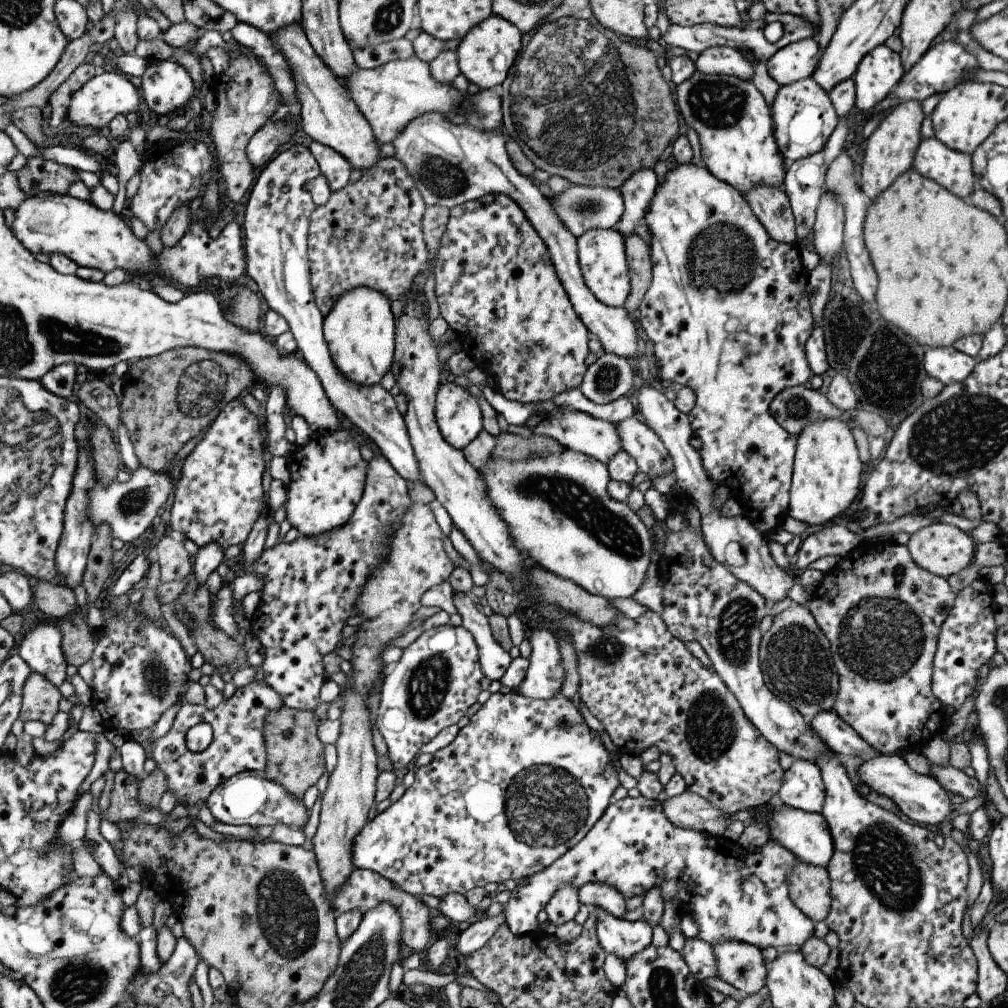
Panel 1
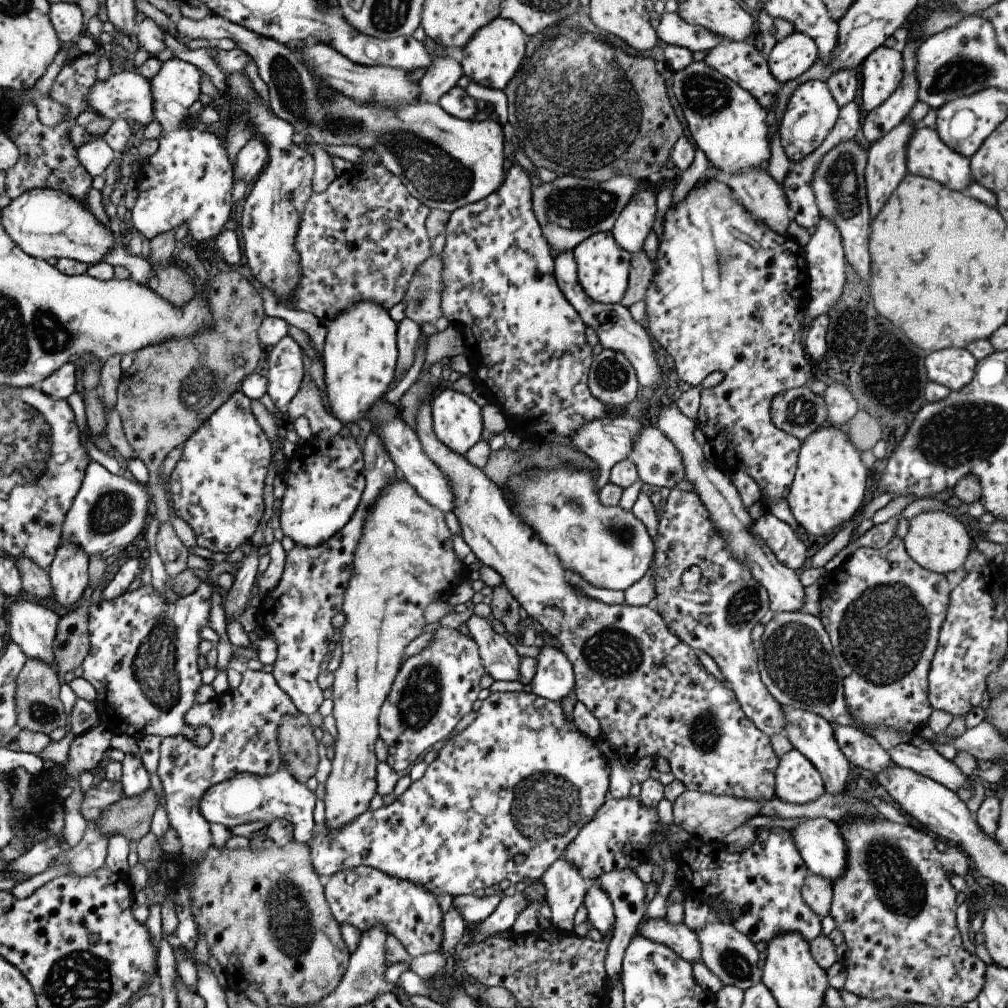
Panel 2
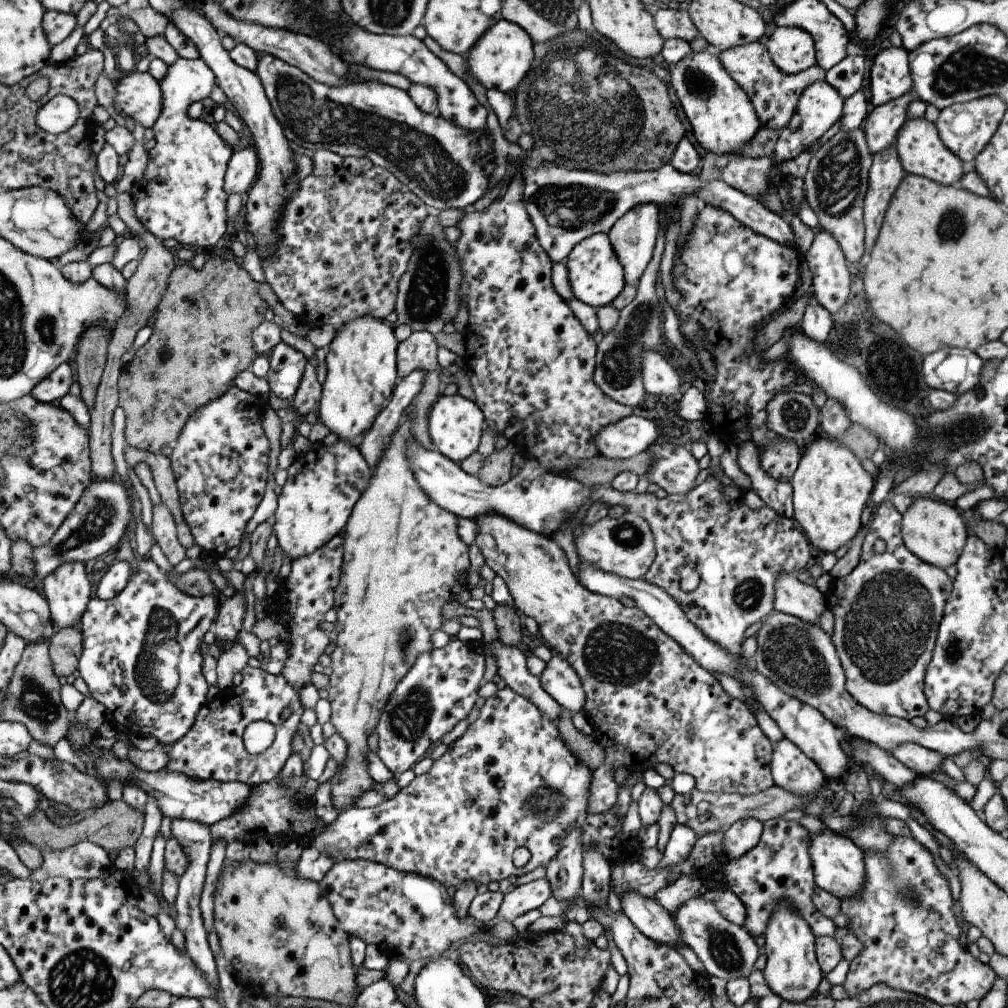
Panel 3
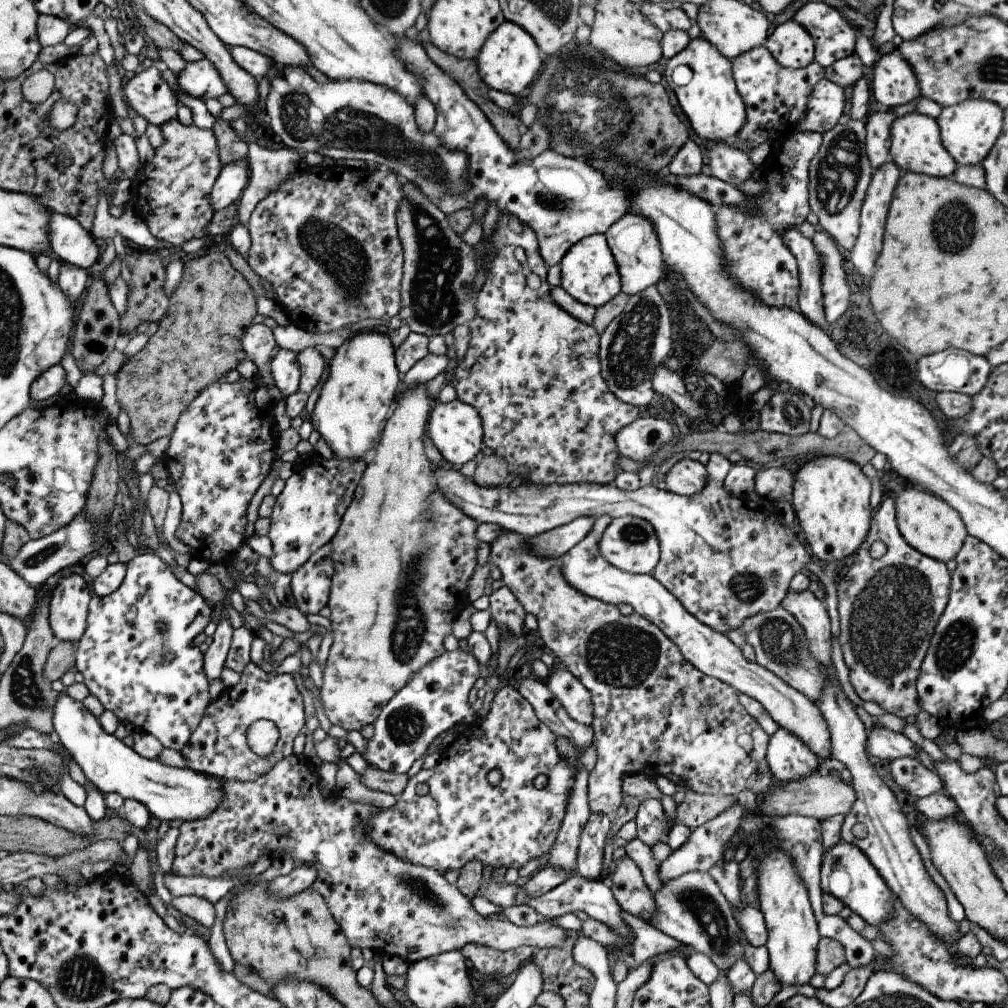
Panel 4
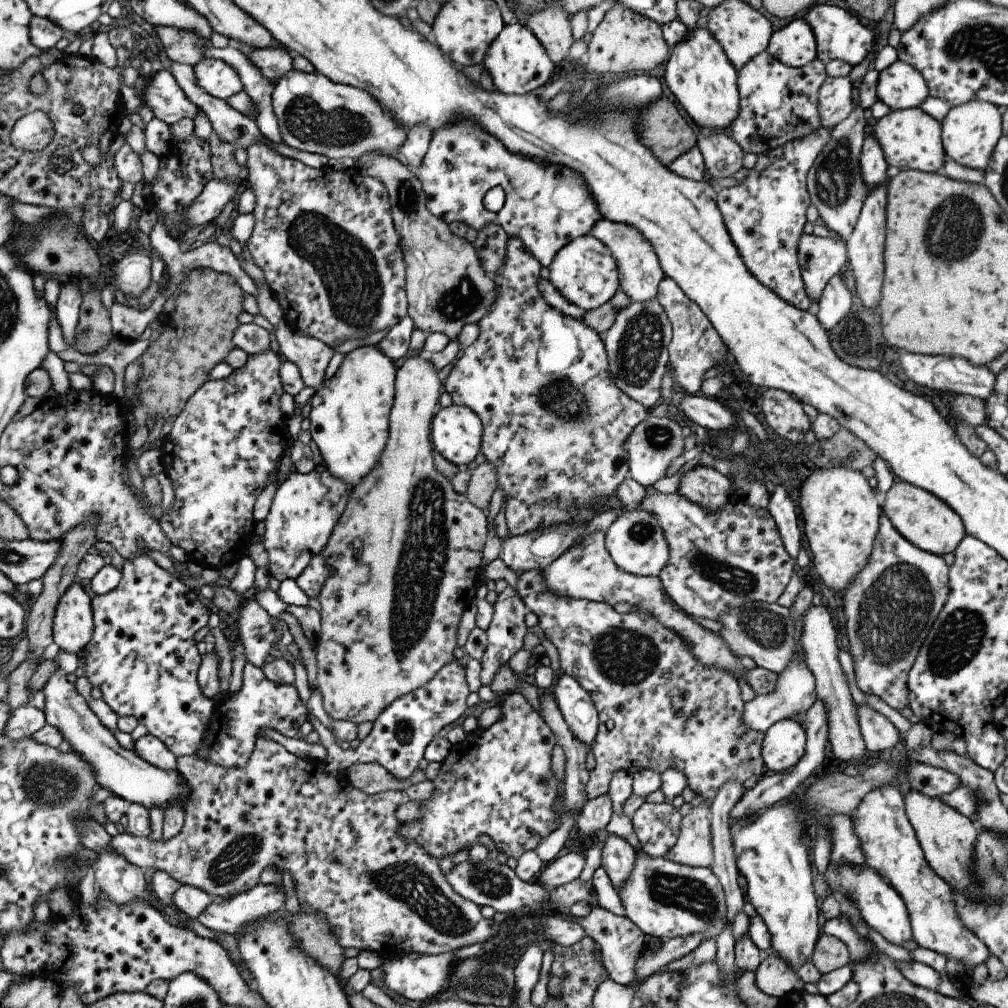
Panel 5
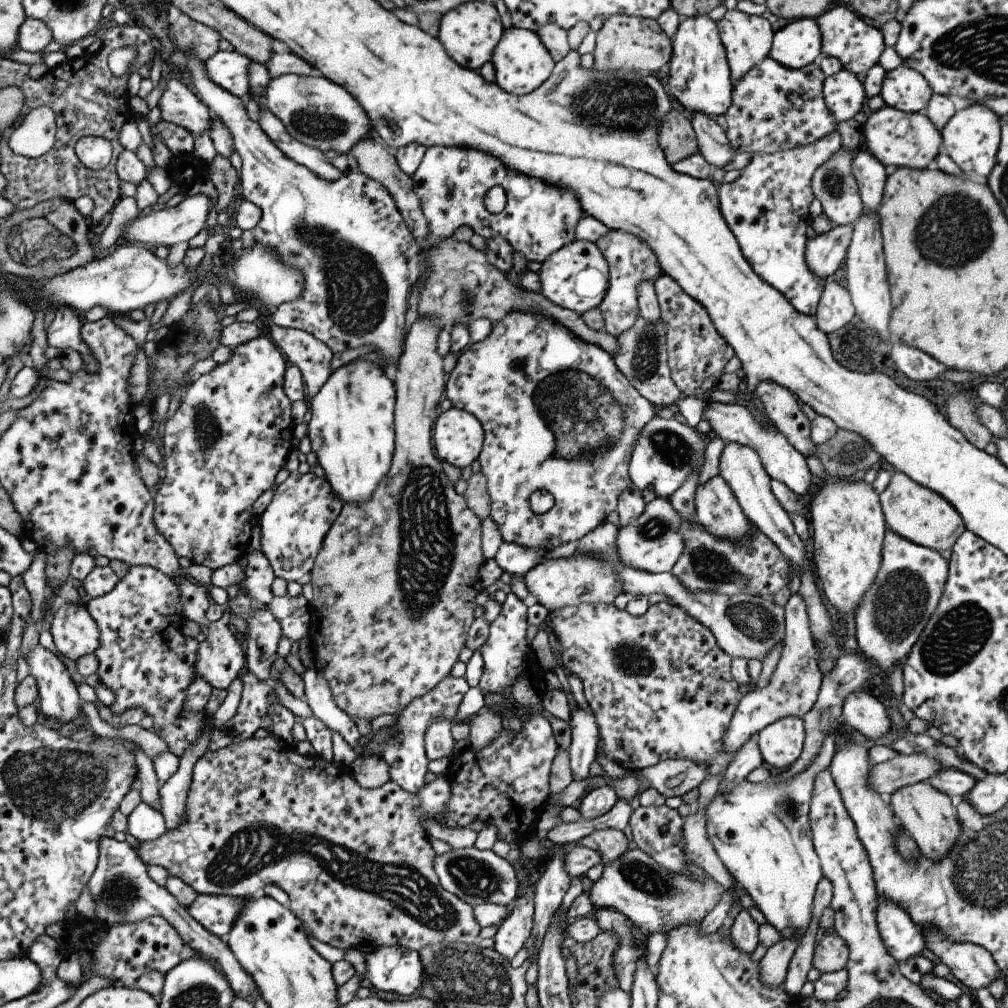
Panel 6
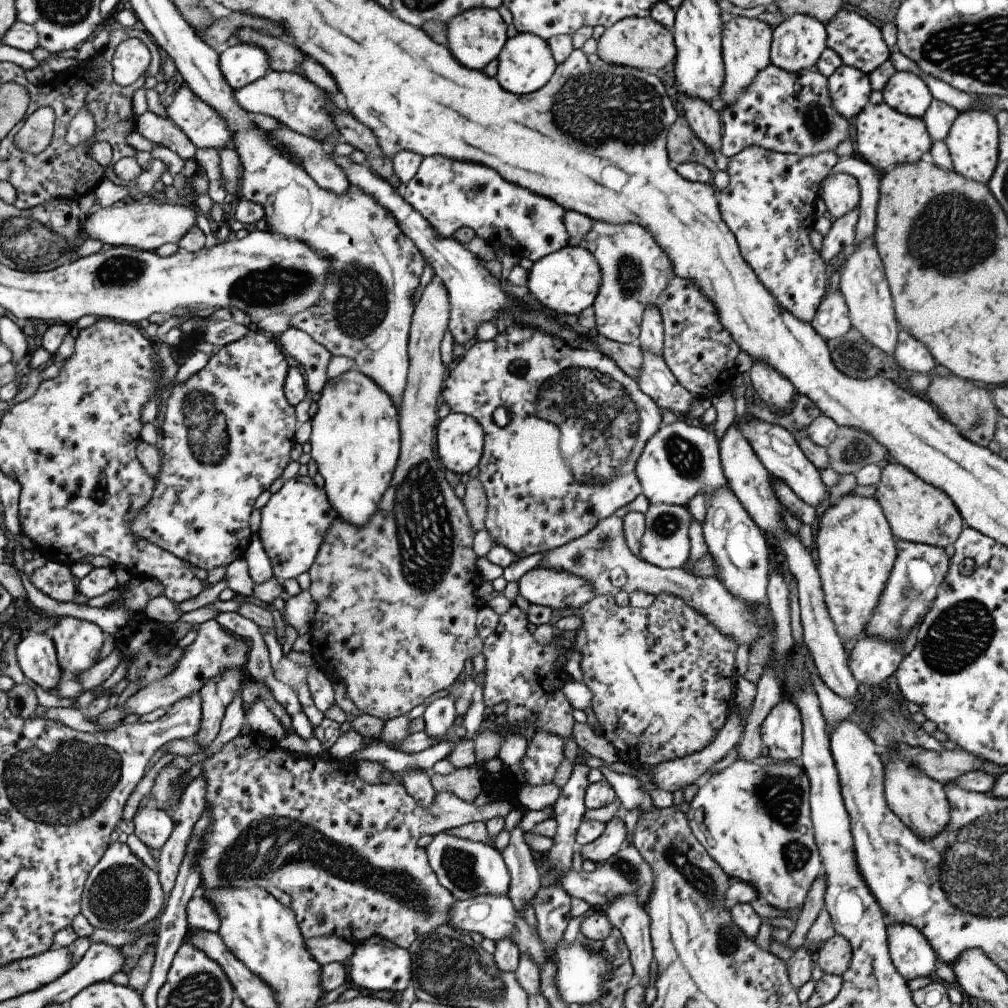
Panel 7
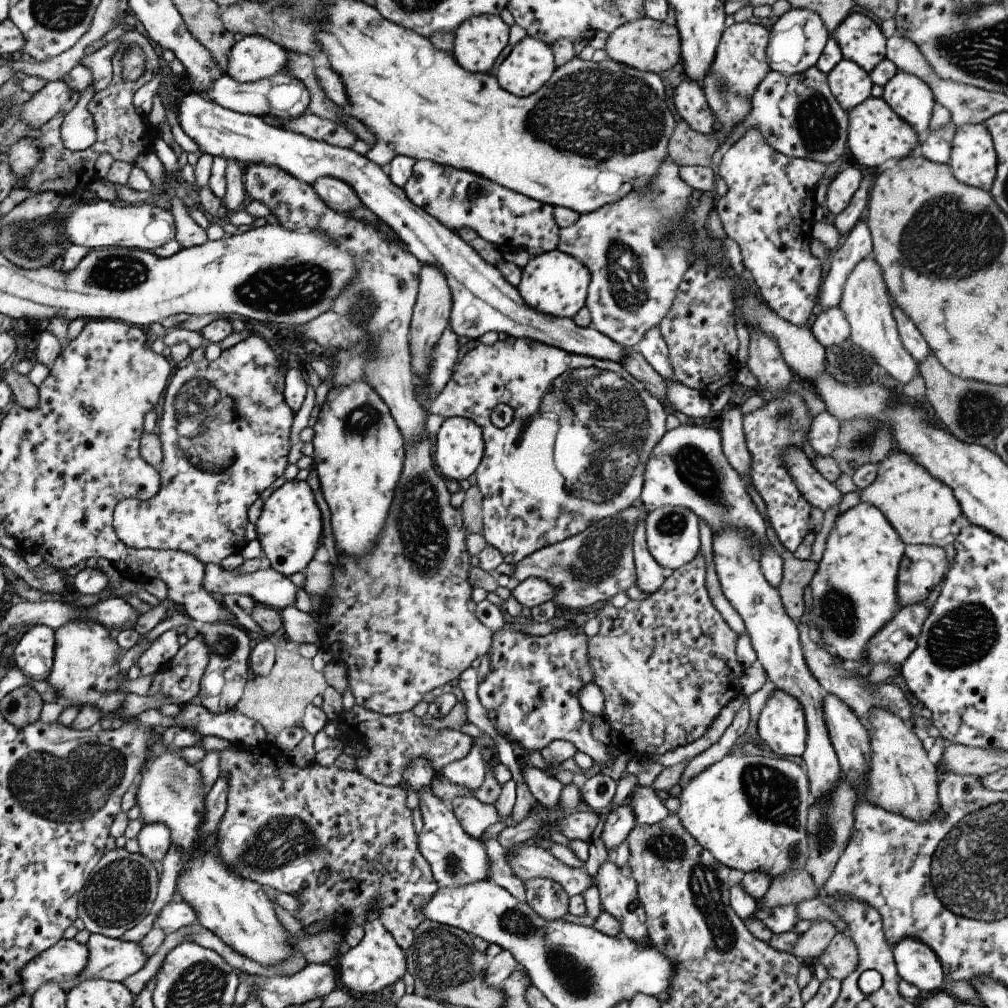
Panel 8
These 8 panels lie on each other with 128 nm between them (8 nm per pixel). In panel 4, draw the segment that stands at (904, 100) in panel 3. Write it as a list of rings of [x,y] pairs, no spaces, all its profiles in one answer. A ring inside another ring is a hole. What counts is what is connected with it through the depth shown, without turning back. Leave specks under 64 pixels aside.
[[[879,107],[874,110],[865,121],[865,149],[875,171],[881,164],[892,160],[889,148],[891,147],[891,126],[898,117],[890,110]]]

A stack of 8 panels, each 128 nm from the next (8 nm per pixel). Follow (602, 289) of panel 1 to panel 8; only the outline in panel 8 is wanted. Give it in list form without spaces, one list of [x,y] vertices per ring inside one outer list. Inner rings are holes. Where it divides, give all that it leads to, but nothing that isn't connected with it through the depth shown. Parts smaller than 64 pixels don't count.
[[[555,249],[540,256],[532,256],[528,264],[521,269],[521,282],[517,290],[520,298],[530,308],[550,318],[573,318],[576,312],[586,305],[590,270],[580,260],[574,260],[570,254]]]

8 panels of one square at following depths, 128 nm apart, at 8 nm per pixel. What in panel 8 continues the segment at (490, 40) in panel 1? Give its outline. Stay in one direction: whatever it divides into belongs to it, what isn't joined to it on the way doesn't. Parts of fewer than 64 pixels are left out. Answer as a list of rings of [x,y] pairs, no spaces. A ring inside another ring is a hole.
[[[526,37],[500,64],[496,80],[502,90],[516,97],[528,97],[548,83],[556,68],[551,46]]]

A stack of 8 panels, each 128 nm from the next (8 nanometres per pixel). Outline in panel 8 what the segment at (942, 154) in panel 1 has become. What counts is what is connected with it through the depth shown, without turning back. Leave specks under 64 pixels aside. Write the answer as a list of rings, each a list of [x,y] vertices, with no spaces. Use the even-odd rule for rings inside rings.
[[[882,97],[868,98],[852,108],[847,116],[847,148],[853,160],[866,168],[880,170],[880,166],[892,158],[900,160],[911,156],[912,150],[918,146],[921,139],[914,132],[914,128],[910,128],[910,124],[906,124],[894,110],[890,109]]]

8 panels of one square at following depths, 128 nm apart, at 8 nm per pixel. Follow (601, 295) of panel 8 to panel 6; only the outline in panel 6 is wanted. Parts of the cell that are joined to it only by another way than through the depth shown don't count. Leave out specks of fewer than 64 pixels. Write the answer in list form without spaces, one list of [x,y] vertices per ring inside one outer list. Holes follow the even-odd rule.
[[[620,229],[611,231],[595,242],[607,258],[609,264],[609,289],[598,308],[605,318],[605,328],[613,337],[631,329],[637,321],[639,304],[637,299],[637,284],[644,279],[656,280],[663,274],[654,251],[637,236],[625,233]]]

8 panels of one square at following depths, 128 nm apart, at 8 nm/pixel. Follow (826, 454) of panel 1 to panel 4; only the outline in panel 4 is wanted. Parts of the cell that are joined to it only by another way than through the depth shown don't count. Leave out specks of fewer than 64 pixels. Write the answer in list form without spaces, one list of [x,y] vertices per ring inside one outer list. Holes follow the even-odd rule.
[[[818,455],[802,464],[796,472],[791,504],[795,517],[798,518],[799,528],[802,528],[804,532],[804,538],[812,554],[819,558],[821,564],[840,560],[839,568],[844,567],[851,561],[864,539],[869,535],[868,531],[874,513],[874,510],[870,508],[871,481],[859,464],[840,455]]]

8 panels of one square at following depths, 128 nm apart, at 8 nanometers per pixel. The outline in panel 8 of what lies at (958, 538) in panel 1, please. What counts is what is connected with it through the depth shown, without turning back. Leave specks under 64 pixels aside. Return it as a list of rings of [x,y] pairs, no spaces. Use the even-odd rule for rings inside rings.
[[[902,450],[891,452],[879,463],[878,476],[868,488],[857,488],[852,478],[843,473],[835,486],[844,495],[857,492],[862,502],[876,506],[906,545],[945,547],[953,544],[962,531],[963,513],[952,488],[932,478],[926,468],[922,468],[922,464],[914,462],[912,456]]]

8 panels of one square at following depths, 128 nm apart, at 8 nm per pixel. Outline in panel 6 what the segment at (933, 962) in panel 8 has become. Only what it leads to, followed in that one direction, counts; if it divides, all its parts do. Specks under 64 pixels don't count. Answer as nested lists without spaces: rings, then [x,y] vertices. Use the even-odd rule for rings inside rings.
[[[886,897],[877,898],[877,927],[889,953],[898,961],[921,955],[924,935],[903,908]]]

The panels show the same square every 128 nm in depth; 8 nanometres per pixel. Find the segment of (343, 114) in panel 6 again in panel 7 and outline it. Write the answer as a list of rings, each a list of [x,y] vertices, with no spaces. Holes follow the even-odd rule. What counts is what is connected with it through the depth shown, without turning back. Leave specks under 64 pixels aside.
[[[270,70],[252,84],[234,91],[234,96],[245,111],[271,116],[294,132],[317,141],[326,141],[329,137],[338,138],[339,128],[333,119],[333,111],[337,110],[336,103],[332,96],[302,74]]]

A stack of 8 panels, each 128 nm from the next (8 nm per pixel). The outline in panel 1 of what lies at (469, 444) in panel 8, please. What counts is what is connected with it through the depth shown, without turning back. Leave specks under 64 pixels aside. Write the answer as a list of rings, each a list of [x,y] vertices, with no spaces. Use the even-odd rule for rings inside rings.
[[[453,382],[439,385],[435,396],[435,417],[444,440],[460,450],[483,429],[477,398],[466,387]]]

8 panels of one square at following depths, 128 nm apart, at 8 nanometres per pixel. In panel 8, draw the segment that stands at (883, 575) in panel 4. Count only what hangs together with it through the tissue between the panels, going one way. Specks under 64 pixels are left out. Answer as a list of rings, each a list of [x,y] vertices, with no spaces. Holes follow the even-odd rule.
[[[906,545],[898,570],[898,604],[900,607],[925,602],[945,578],[949,562],[943,547]]]

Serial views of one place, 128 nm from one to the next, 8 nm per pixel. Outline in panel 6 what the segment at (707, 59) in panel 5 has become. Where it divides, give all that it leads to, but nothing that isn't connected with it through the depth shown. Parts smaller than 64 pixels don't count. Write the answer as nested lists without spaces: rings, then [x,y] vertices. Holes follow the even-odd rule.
[[[708,15],[683,19],[673,38],[669,62],[668,88],[673,98],[693,114],[702,113],[722,121],[725,112],[732,106],[734,84],[717,23]]]

